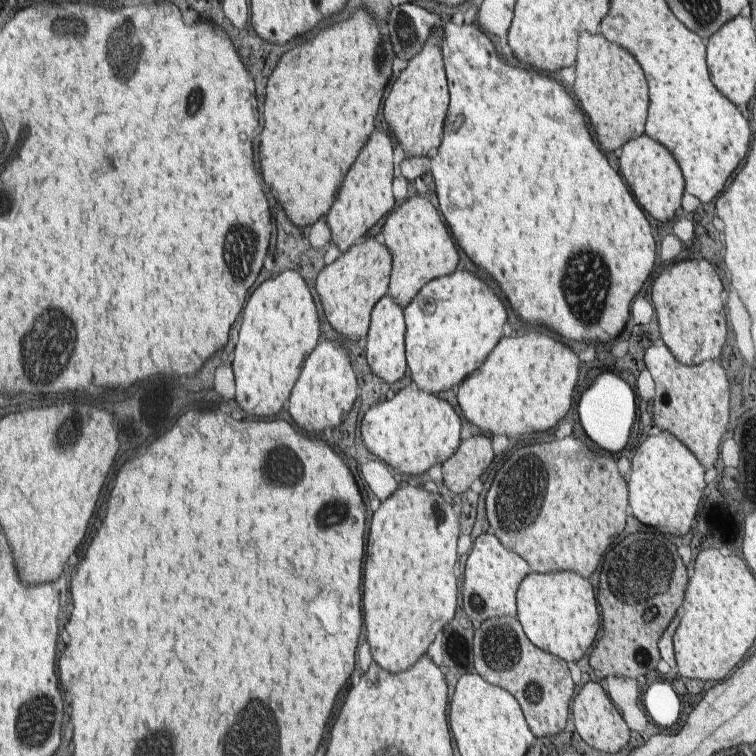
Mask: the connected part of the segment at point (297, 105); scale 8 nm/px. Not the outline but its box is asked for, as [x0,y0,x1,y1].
[260,8,393,227]

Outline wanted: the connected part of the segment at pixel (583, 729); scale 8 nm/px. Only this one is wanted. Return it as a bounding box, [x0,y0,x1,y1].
[573,682,630,753]

